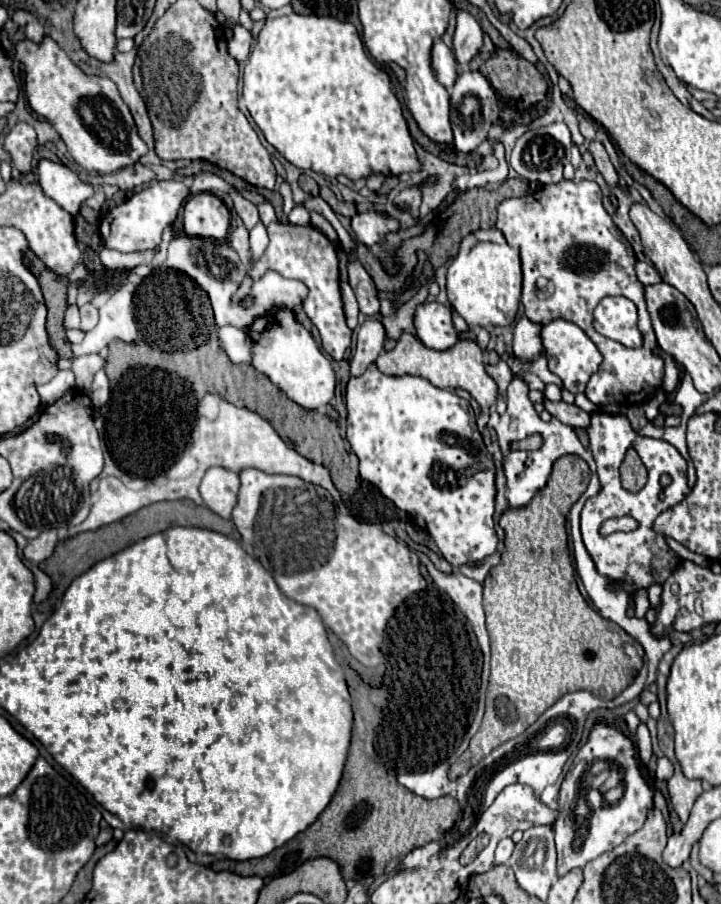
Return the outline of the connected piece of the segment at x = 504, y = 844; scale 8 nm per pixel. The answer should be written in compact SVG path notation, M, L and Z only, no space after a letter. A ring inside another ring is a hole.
M510 837L502 839L502 841L498 843L498 847L496 847L496 861L494 861L494 863L506 863L506 861L510 859L512 851L514 851L514 841L512 841Z

